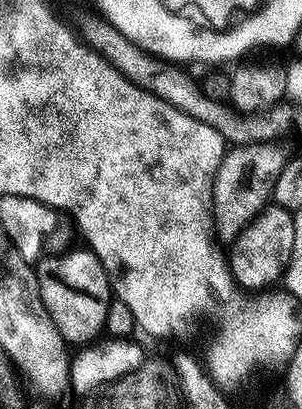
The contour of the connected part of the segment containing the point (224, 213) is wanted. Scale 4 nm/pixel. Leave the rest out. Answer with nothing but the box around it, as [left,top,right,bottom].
[212,140,286,243]

